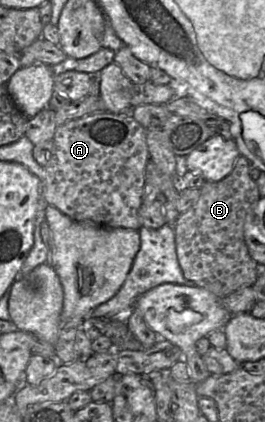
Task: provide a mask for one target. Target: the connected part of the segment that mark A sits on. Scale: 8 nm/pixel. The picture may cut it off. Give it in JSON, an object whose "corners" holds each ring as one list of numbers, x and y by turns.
{"corners":[[102,111,68,121,56,128,53,155,44,167,46,178,42,183,41,196,48,205,56,207,73,220,90,221,109,228,138,230,141,227,139,208,148,160,146,128,132,117,132,113]]}

